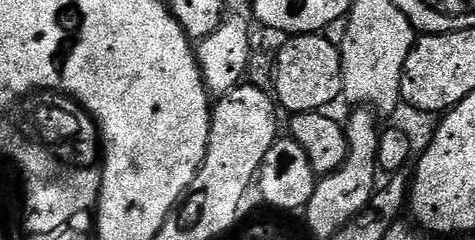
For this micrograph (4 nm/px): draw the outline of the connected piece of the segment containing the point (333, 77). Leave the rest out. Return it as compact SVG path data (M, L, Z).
M321 33L296 34L285 39L282 51L277 51L274 67L276 102L283 111L299 114L309 110L325 111L334 101L341 99L341 52Z

